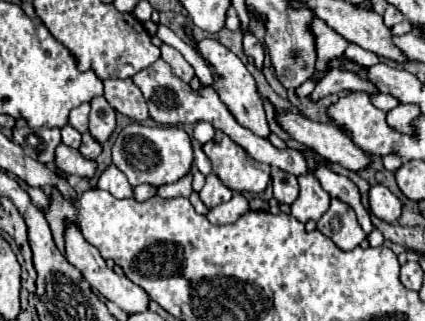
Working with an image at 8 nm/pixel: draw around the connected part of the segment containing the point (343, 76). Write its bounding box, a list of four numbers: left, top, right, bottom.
[312,70,376,102]

